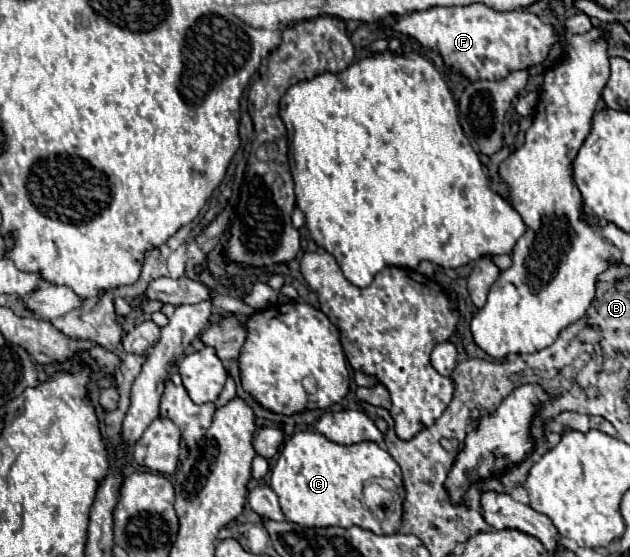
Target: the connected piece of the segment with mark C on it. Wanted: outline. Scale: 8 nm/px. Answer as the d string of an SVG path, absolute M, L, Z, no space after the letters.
M297 432L281 450L277 464L271 472L271 488L279 496L281 510L289 522L303 528L327 526L359 526L375 534L395 534L401 520L401 508L395 510L395 520L379 520L361 502L363 486L371 478L389 478L403 490L401 470L387 450L375 442L361 444L335 444L317 432Z

